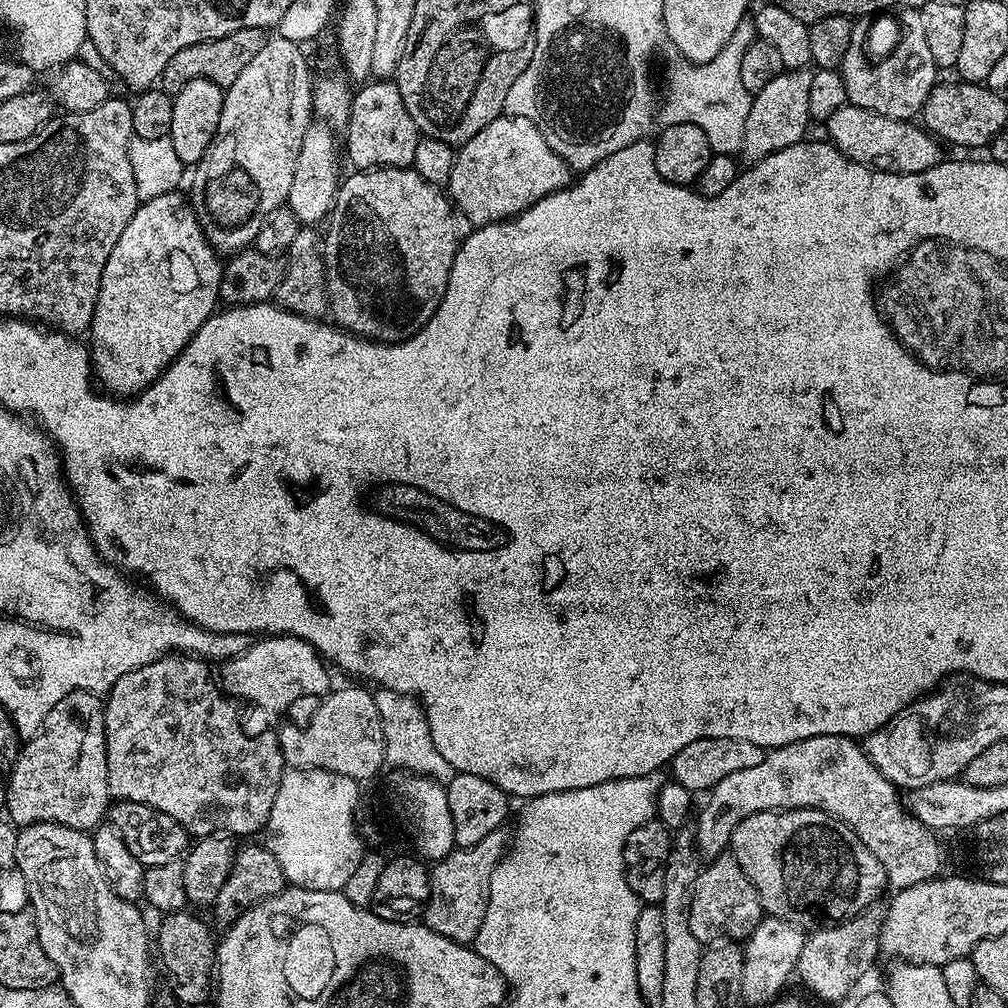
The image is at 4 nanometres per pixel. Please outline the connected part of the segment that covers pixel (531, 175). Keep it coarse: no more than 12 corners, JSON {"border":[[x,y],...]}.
{"border":[[533,118],[459,145],[446,188],[473,225],[568,187]]}

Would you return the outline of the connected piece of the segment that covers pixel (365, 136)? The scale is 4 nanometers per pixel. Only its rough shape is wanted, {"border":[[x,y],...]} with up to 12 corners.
{"border":[[396,83],[355,89],[356,170],[412,168],[422,138]]}

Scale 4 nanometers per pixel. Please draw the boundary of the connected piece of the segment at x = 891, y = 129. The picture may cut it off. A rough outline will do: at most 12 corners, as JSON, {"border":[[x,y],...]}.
{"border":[[843,104],[826,122],[846,158],[925,172],[942,144],[912,120]]}

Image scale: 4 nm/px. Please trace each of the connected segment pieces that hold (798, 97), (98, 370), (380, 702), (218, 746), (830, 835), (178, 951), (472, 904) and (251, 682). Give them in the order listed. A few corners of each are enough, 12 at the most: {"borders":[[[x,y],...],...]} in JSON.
{"borders":[[[811,71],[780,72],[753,95],[742,156],[809,135]],[[179,191],[114,242],[90,363],[140,395],[221,303],[221,253]],[[377,687],[387,763],[446,788],[456,771],[430,738],[424,705]],[[193,654],[104,700],[108,795],[267,829],[286,771]],[[816,808],[742,818],[730,851],[765,913],[853,920],[888,884]],[[188,910],[163,917],[154,944],[181,1005],[214,992],[216,944]],[[496,828],[435,861],[423,923],[471,945],[492,872],[510,848]],[[279,634],[223,661],[223,691],[268,712],[329,691],[329,665]]]}

